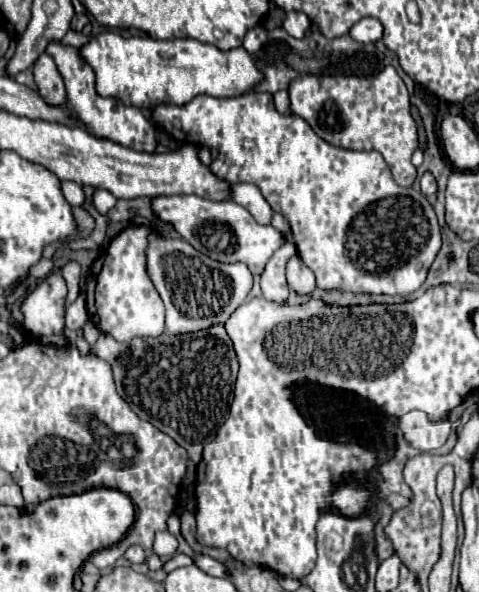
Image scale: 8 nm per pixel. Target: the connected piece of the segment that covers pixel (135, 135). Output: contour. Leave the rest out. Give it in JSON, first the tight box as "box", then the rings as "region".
{"box":[46,41,156,153],"region":[[[56,41],[56,43],[50,43],[46,51],[54,57],[58,69],[60,69],[60,75],[66,85],[70,107],[74,109],[76,117],[84,123],[84,129],[90,135],[114,141],[114,143],[130,147],[134,151],[146,151],[146,153],[156,151],[156,129],[152,127],[152,123],[144,117],[144,113],[138,107],[124,105],[120,99],[114,99],[114,97],[100,97],[98,95],[94,89],[94,73],[90,69],[90,65],[80,57],[78,49],[64,47]]]}

